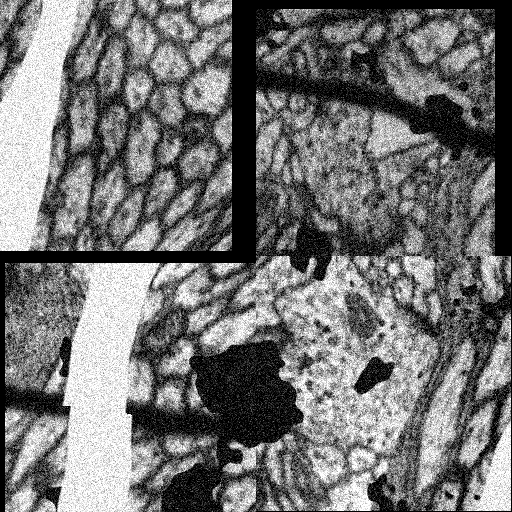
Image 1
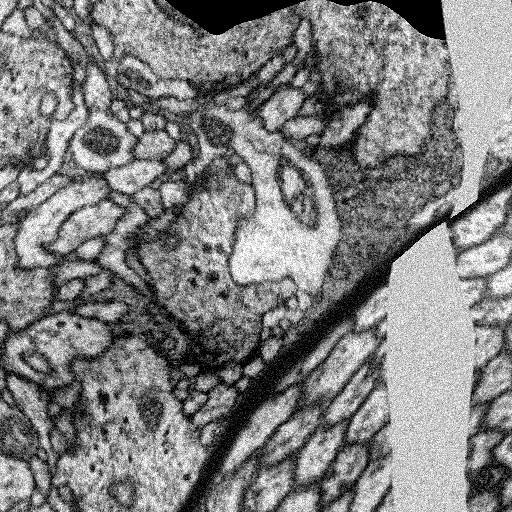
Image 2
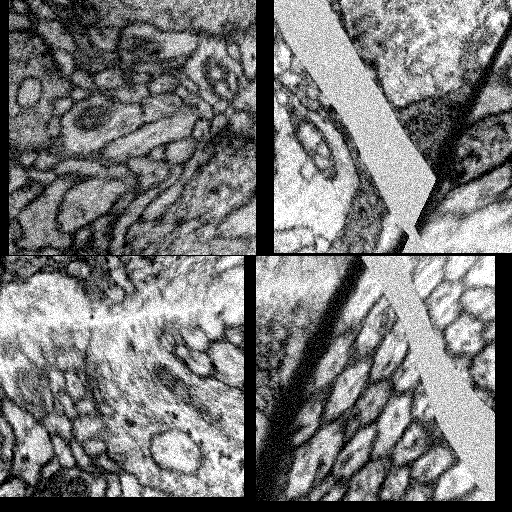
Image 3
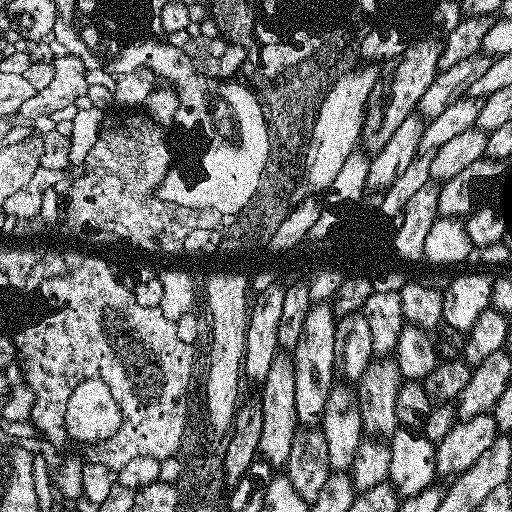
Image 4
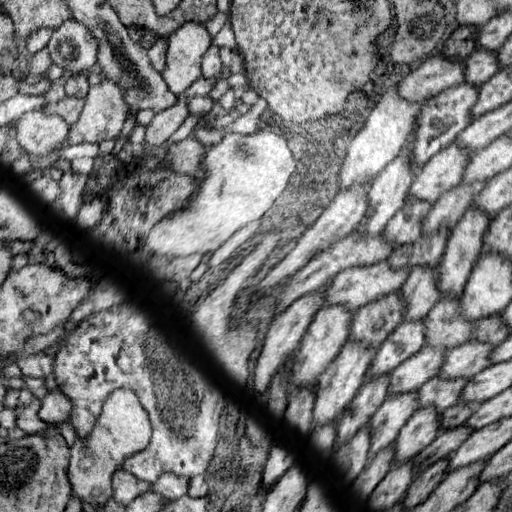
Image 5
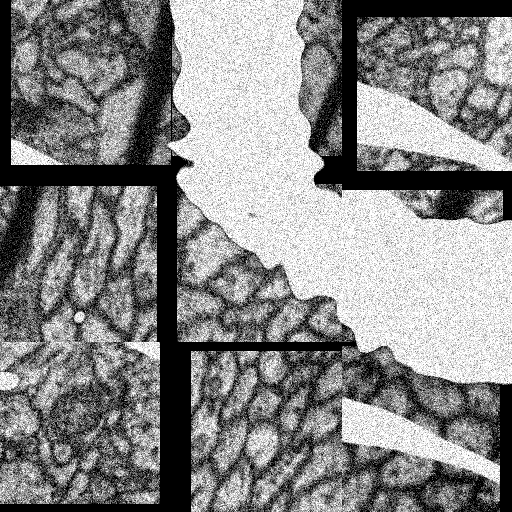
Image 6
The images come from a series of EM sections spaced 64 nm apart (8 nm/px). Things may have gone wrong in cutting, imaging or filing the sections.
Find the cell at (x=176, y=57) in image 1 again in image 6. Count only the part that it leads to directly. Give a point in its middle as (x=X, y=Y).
(x=475, y=441)

